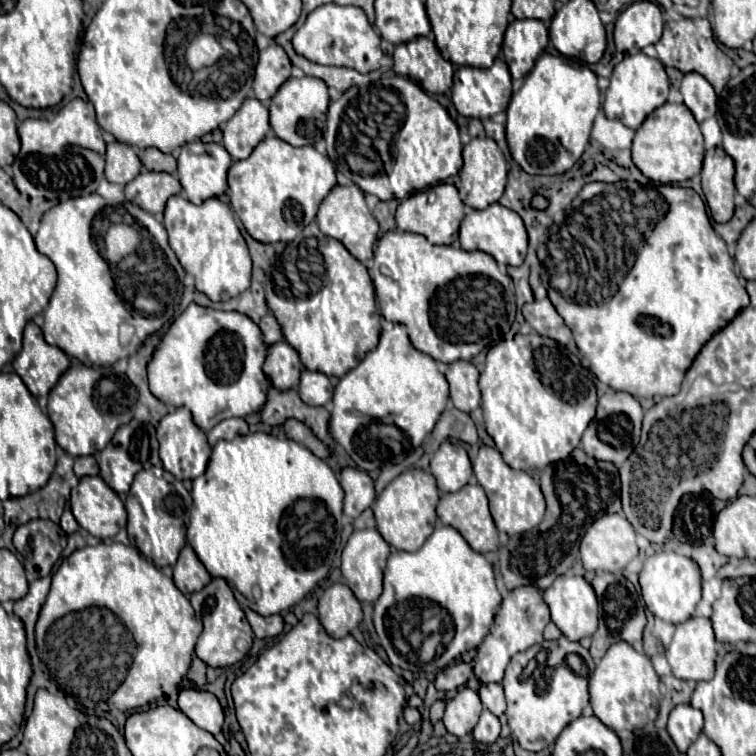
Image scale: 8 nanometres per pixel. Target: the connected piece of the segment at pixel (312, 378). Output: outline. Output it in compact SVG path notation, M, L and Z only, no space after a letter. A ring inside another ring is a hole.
M302 371L298 391L300 391L300 397L304 399L304 403L308 403L308 405L330 405L334 387L324 373Z

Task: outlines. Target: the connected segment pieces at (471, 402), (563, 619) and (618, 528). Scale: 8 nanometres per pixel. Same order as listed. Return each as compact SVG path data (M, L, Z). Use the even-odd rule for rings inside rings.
M456 361L448 365L446 379L450 385L450 401L456 409L470 413L480 407L478 377L480 373L470 361Z
M560 575L552 587L544 591L544 601L550 609L552 621L558 629L572 641L580 641L582 637L590 637L596 631L600 616L600 604L592 585L580 575Z
M622 513L602 515L590 525L586 535L580 541L580 557L586 571L622 571L638 555L636 531Z

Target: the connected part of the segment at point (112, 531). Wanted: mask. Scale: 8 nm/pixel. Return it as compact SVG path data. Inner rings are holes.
M98 475L80 479L78 487L72 489L70 507L78 525L98 539L112 539L126 527L122 499Z

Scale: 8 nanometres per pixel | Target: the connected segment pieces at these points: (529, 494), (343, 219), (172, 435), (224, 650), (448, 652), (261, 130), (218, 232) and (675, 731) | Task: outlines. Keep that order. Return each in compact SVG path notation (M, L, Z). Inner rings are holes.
M488 445L480 447L480 453L472 465L474 465L474 475L476 475L478 483L484 487L484 491L488 495L490 511L492 511L498 531L516 535L516 533L524 533L524 531L536 527L536 523L540 523L540 519L544 515L544 497L542 497L540 485L526 471L514 471L512 467L508 467L504 463L502 455L498 453L498 449L488 447Z
M336 185L326 195L326 199L322 201L322 205L318 209L318 215L316 215L316 221L318 221L318 227L324 235L338 239L358 261L364 263L364 261L372 259L374 241L378 237L378 221L370 213L360 187L356 187L356 185L350 185L350 187Z
M186 407L172 409L160 421L156 433L158 433L156 437L158 437L158 443L160 443L160 459L162 459L166 471L170 471L180 481L184 481L184 479L196 479L198 475L204 473L212 449L210 449L210 445L206 441L206 433L200 427L194 425L192 413Z
M212 579L202 591L190 595L190 603L204 623L204 631L196 643L196 655L210 667L228 667L238 663L250 651L254 633L228 583L224 579Z
M438 525L418 551L394 551L388 557L388 565L384 569L384 593L374 603L374 623L376 615L394 615L394 607L398 603L414 597L430 599L444 609L440 611L444 617L436 615L436 623L442 625L442 631L438 631L440 643L436 647L434 661L426 667L426 671L440 671L459 659L462 653L476 649L490 631L502 601L494 583L492 565L484 555L472 551L466 539L454 527L446 525ZM436 659L440 660L442 667L436 665Z
M246 99L234 117L224 125L224 147L232 159L246 159L268 131L268 107L258 99Z
M174 195L164 209L164 227L168 231L168 243L178 257L184 271L194 277L194 285L200 293L212 301L228 301L240 291L246 291L251 283L252 260L246 241L236 225L230 207L216 197L206 199L202 205L194 205L188 199Z
M680 703L680 707L674 707L672 715L668 717L668 733L682 753L686 753L686 749L696 741L702 727L702 711L696 711L692 705Z

